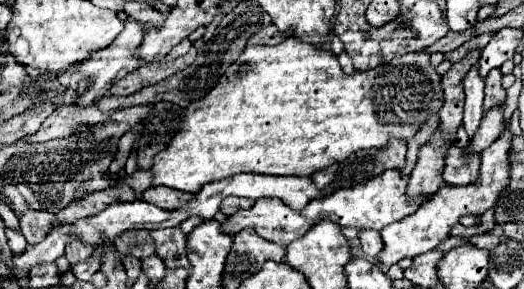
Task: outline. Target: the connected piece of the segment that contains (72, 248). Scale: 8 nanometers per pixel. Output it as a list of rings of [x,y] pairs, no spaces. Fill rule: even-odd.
[[[73,240],[73,244],[69,244],[69,248],[65,248],[65,258],[69,260],[71,266],[87,260],[91,254],[93,254],[93,248],[89,248],[89,244],[81,244],[79,240]]]

